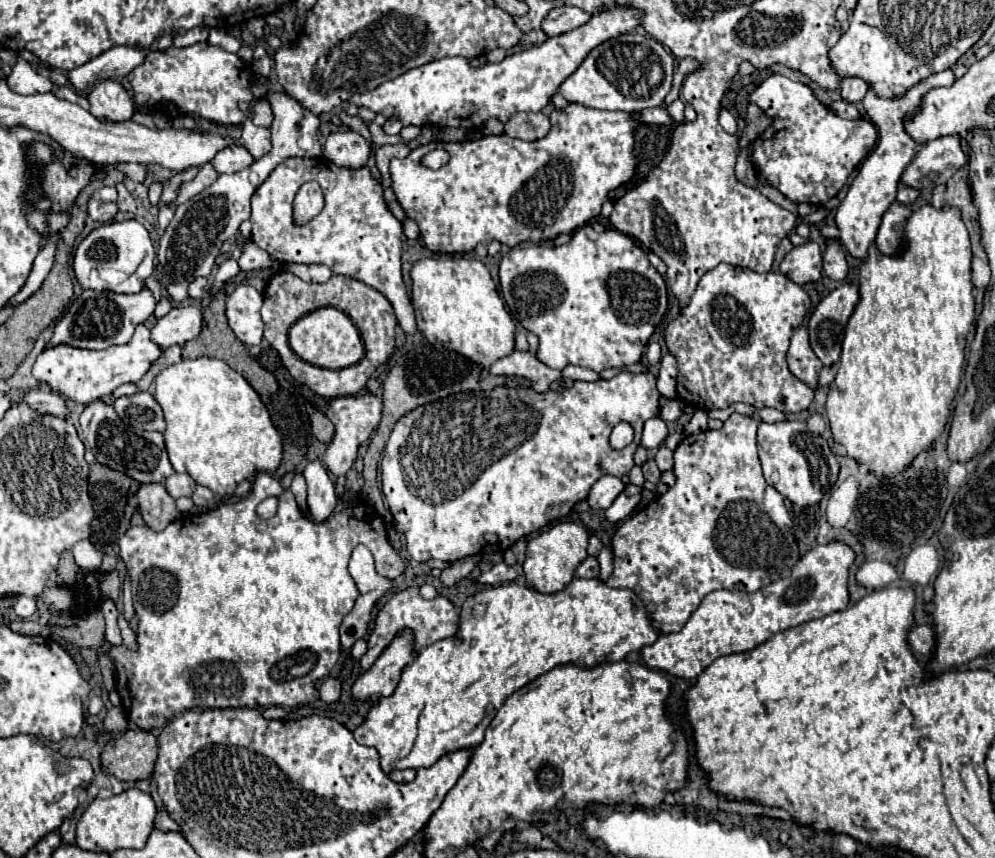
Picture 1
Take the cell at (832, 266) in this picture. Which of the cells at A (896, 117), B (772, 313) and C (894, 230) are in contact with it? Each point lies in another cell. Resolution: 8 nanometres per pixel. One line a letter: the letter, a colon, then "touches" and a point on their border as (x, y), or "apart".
A: touches (842, 245)
B: apart
C: apart

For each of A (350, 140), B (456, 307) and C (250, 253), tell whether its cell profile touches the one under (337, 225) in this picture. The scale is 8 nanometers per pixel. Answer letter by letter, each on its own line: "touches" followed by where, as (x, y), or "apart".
A: touches (342, 166)
B: touches (414, 313)
C: touches (265, 252)

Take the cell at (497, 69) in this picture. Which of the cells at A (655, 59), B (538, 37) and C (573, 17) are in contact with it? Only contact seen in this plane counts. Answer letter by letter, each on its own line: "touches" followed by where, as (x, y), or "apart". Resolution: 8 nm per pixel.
A: touches (591, 50)
B: touches (535, 45)
C: touches (573, 29)

